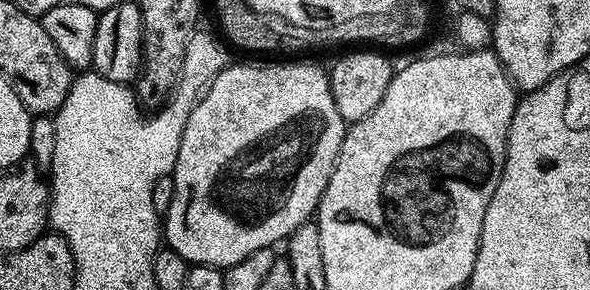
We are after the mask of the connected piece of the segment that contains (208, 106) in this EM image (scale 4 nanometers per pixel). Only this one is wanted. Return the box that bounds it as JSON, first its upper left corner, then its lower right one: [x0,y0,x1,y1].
[162,60,346,268]

